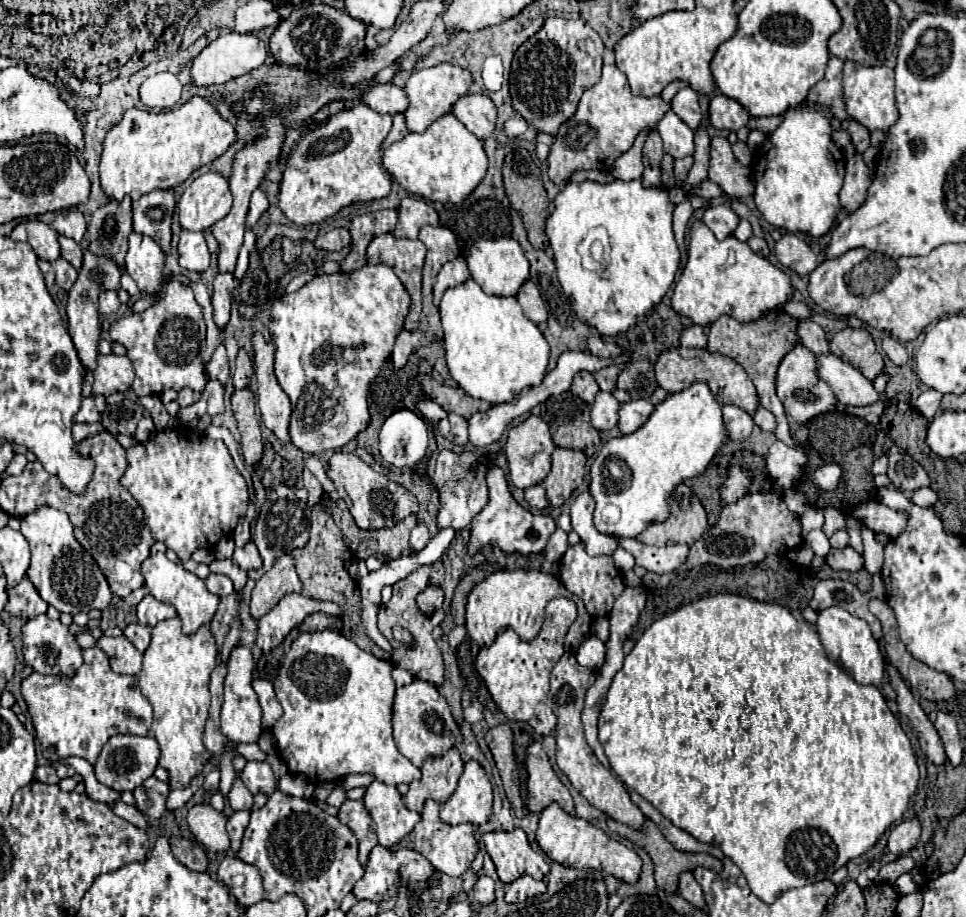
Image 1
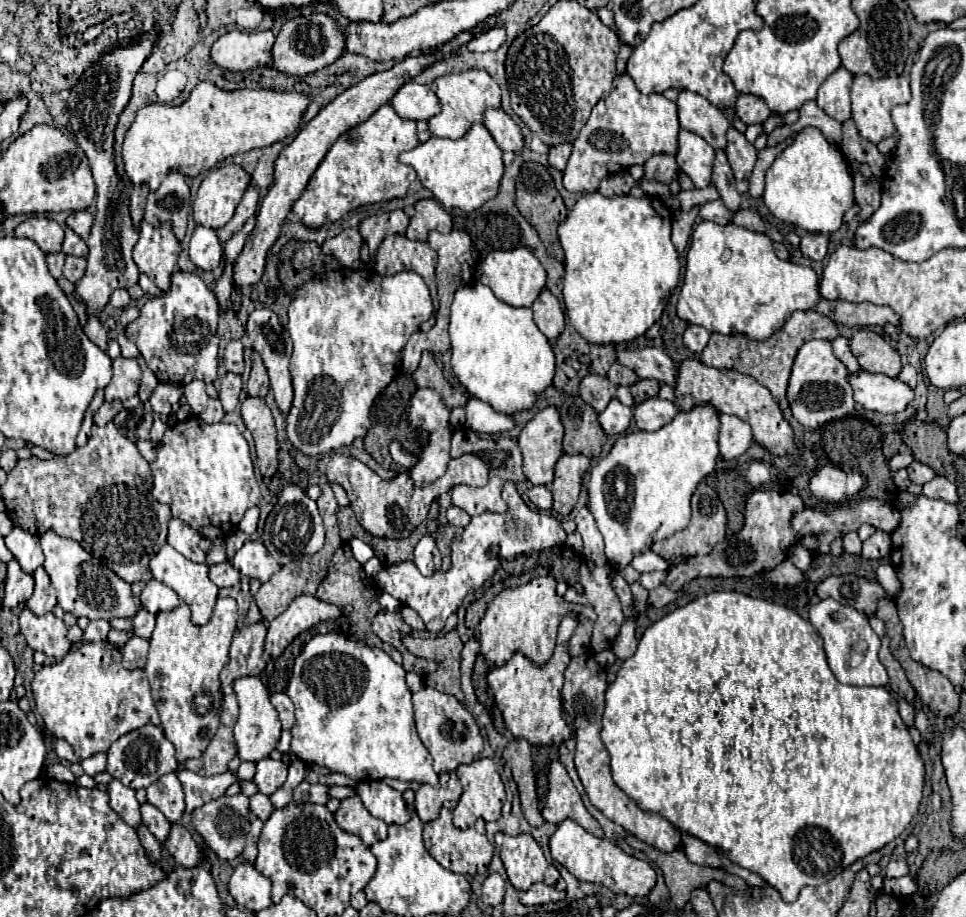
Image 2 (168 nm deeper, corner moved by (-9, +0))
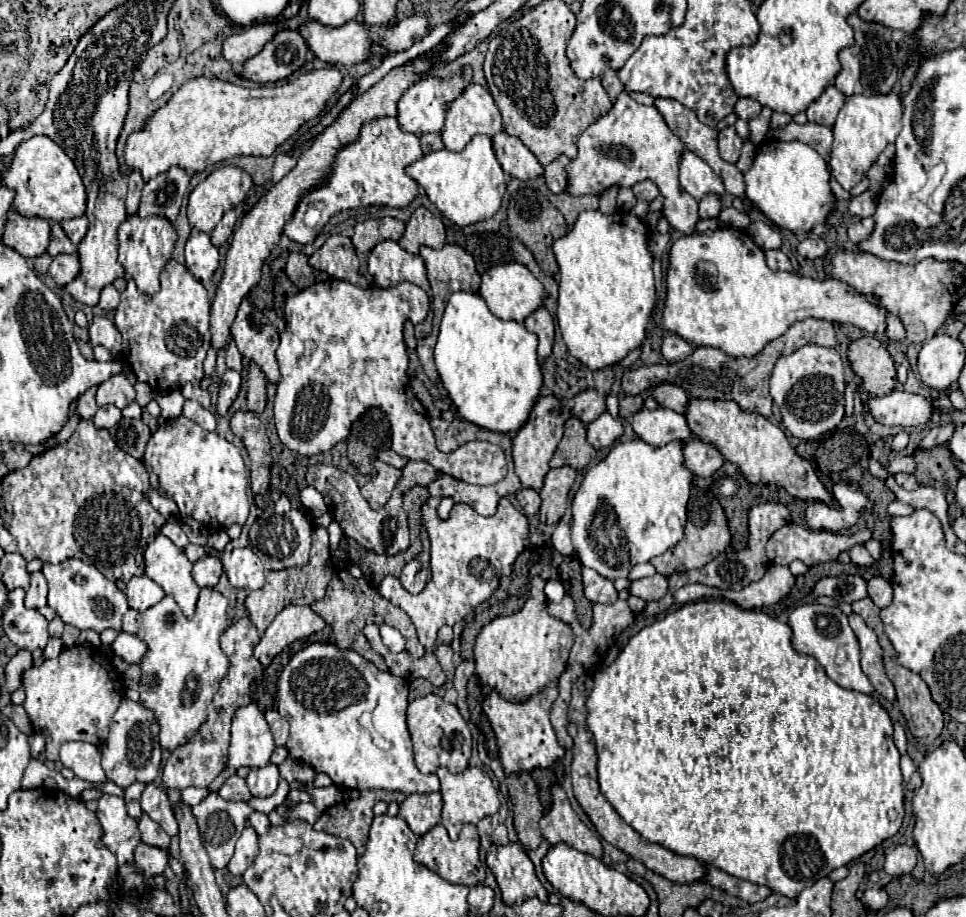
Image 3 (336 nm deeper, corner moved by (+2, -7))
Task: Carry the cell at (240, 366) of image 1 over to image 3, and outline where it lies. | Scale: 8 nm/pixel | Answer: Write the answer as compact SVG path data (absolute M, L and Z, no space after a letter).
M250 363L248 371L248 409L260 415L266 407L266 377L256 363Z

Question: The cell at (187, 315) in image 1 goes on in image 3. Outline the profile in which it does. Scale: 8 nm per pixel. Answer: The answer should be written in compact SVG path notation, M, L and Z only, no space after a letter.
M170 259L166 267L160 273L160 291L154 295L140 293L136 289L136 283L130 279L126 283L126 289L122 291L122 301L116 307L116 319L114 325L118 333L122 335L122 355L126 363L132 367L138 381L148 383L152 391L168 391L168 389L180 389L186 383L198 385L204 377L202 363L206 357L206 351L210 347L210 297L204 285L192 277L192 273L178 261Z

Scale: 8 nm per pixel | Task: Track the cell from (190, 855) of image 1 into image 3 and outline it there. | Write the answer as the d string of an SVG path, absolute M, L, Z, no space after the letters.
M142 813L142 817L138 819L138 829L142 833L144 843L148 843L148 845L164 845L164 849L170 847L170 837L146 813Z

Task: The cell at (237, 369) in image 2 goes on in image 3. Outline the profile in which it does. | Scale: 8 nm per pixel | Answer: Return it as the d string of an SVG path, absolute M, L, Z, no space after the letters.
M230 341L226 347L226 365L228 365L228 369L242 369L242 355L236 349L234 341Z

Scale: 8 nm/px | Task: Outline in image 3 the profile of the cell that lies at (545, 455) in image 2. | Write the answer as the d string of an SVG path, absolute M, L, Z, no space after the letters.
M542 395L538 397L528 423L516 433L512 439L512 453L514 453L514 469L520 477L524 487L540 491L544 485L544 475L550 471L548 461L554 455L560 439L562 439L562 425L570 417L570 409L564 407L564 419L562 419L562 401L554 395Z

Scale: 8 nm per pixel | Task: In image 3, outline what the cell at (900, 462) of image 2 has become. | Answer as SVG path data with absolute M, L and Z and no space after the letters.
M902 455L902 457L894 457L888 465L888 471L892 475L896 473L914 473L916 471L916 461L910 455Z

